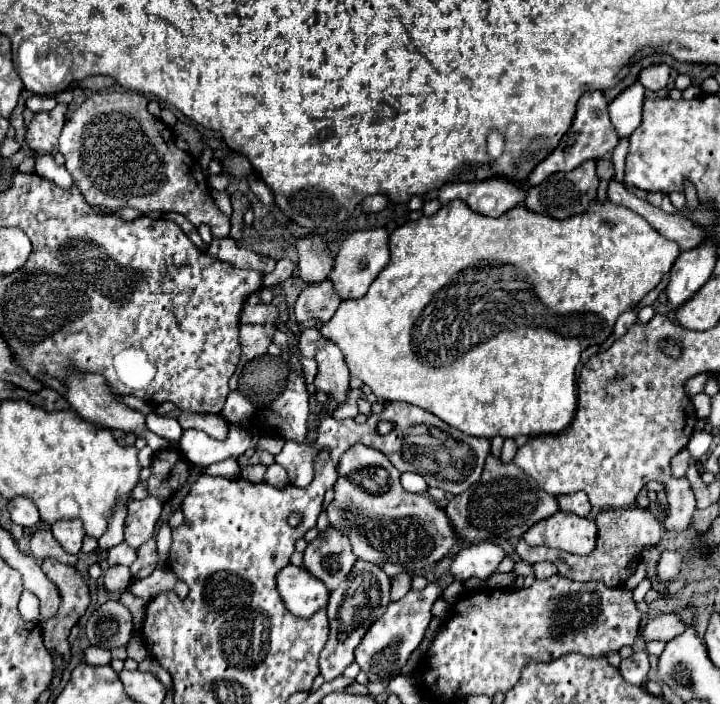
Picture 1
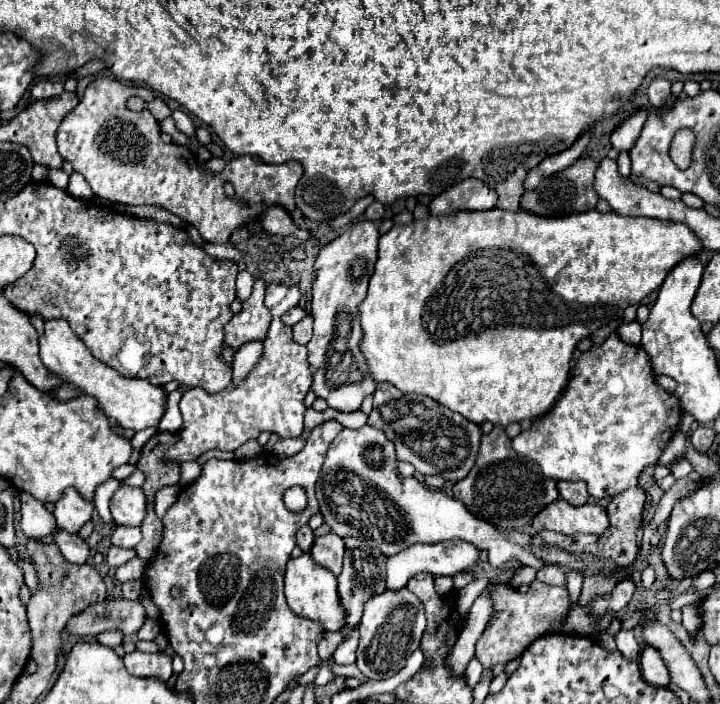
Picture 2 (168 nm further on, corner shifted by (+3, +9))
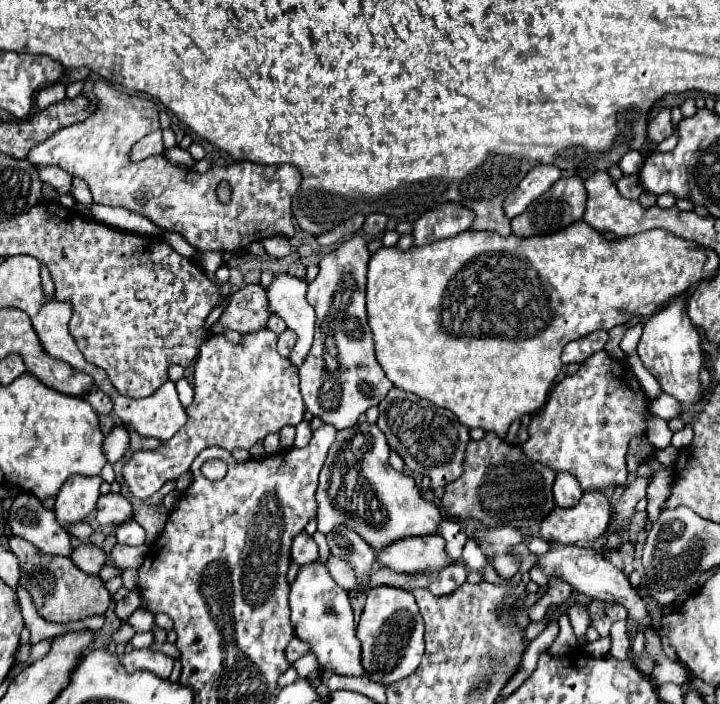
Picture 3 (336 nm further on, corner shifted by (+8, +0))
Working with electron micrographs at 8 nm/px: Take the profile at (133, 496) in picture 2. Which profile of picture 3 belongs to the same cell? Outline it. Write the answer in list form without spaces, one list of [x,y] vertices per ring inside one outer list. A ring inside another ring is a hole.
[[[107,493],[97,501],[97,521],[99,525],[121,525],[133,515],[131,503],[123,495]]]

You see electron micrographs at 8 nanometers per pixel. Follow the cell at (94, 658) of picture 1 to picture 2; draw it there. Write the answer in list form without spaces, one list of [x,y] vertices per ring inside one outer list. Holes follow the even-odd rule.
[[[102,632],[102,634],[98,634],[96,636],[96,640],[98,640],[98,644],[104,644],[104,646],[108,646],[108,648],[116,648],[120,642],[122,642],[122,634],[120,632]]]

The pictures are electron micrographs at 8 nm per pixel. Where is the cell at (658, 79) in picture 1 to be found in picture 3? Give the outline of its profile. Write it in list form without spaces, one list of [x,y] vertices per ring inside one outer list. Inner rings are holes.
[[[661,109],[655,119],[649,121],[649,139],[653,143],[661,143],[663,139],[673,135],[673,125],[671,125],[671,111]]]

